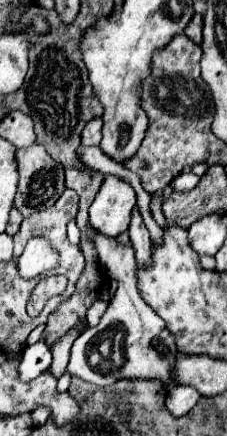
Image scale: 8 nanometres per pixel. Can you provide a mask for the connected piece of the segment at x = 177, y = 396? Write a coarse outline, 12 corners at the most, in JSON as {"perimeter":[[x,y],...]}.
{"perimeter":[[180,385],[169,392],[165,405],[181,417],[196,405],[200,393]]}

